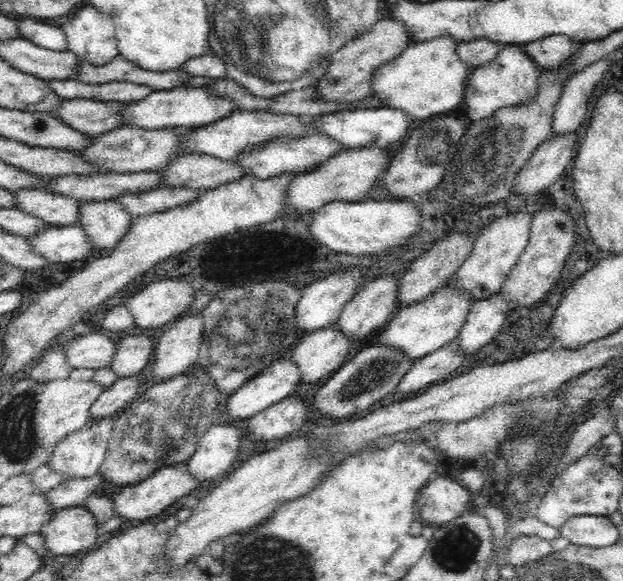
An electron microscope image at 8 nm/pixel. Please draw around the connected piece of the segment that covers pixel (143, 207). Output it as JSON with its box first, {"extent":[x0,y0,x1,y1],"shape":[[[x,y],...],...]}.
{"extent":[112,187,201,219],"shape":[[[158,187],[150,191],[134,191],[134,193],[126,191],[112,197],[112,200],[122,203],[122,208],[130,214],[130,219],[132,219],[186,205],[194,201],[201,193],[201,190],[180,187]]]}

